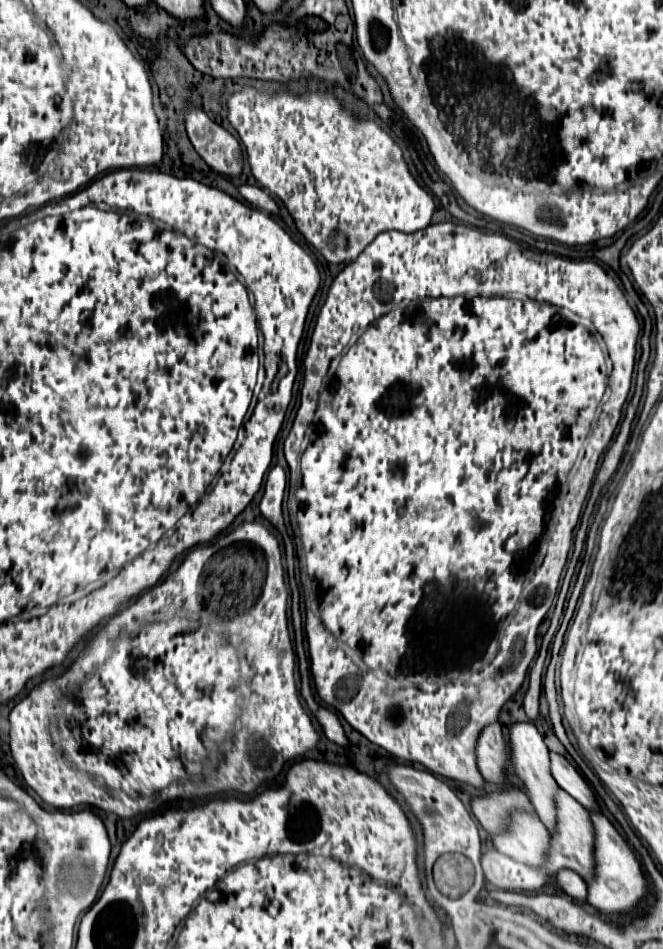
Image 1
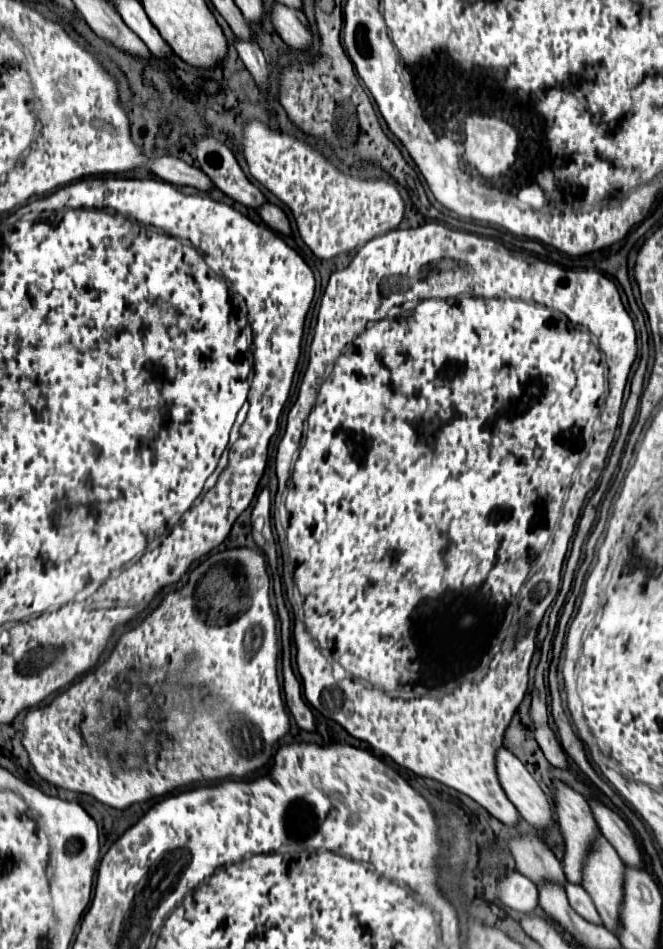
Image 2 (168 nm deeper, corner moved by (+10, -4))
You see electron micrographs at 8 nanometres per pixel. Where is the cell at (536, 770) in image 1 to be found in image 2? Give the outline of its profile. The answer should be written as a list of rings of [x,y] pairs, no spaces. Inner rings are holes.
[[[550,780],[550,788],[554,792],[554,818],[556,818],[556,826],[564,838],[564,854],[562,854],[562,870],[568,882],[580,884],[580,872],[582,872],[582,860],[584,860],[584,852],[586,846],[592,842],[592,838],[598,832],[598,826],[590,814],[590,808],[586,804],[586,798],[582,794],[578,794],[576,790],[572,790],[568,784],[564,784],[562,780]]]

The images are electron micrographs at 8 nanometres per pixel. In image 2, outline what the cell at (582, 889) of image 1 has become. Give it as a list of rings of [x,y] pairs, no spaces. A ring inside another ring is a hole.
[[[568,882],[568,884],[566,884],[566,896],[568,896],[570,906],[572,906],[582,918],[586,918],[588,922],[594,922],[594,924],[602,924],[602,920],[600,920],[596,908],[594,908],[590,896],[586,894],[586,890],[584,890],[582,886]]]

